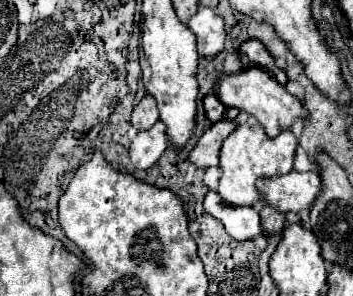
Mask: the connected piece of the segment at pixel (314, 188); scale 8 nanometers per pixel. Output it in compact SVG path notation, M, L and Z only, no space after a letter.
M291 171L275 179L259 179L259 191L263 191L265 201L275 209L289 213L311 209L315 199L323 191L323 183L319 173Z

